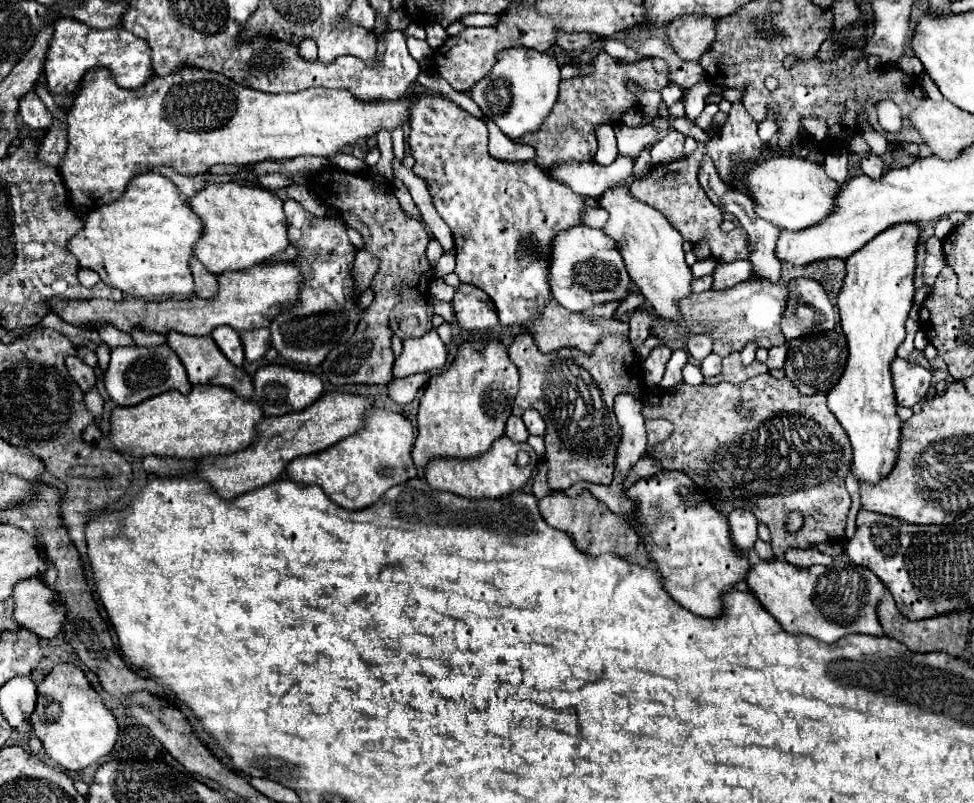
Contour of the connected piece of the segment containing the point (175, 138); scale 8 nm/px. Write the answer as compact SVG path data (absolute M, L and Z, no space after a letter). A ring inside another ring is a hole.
M93 68L83 76L79 94L77 94L75 104L71 108L71 114L67 114L67 124L69 124L67 140L69 140L69 144L67 144L67 152L65 152L63 160L59 162L59 174L61 174L61 178L63 178L65 186L67 186L67 192L69 192L69 198L73 200L73 204L85 204L85 208L93 210L93 208L99 208L103 204L109 204L109 202L117 200L125 192L125 186L129 184L129 180L133 180L137 174L149 172L149 168L155 168L155 166L171 166L179 174L197 176L197 174L209 172L213 166L221 166L221 164L249 166L249 164L257 164L257 162L263 162L263 160L291 160L291 158L309 156L309 154L311 156L321 156L321 158L333 158L339 152L339 148L343 148L347 144L353 144L353 142L357 142L361 138L375 136L381 128L387 128L391 132L393 128L403 126L407 122L407 118L409 118L411 102L413 102L411 98L401 98L401 100L395 100L395 102L391 102L391 100L359 102L347 90L329 90L329 88L309 88L309 90L295 92L295 94L263 94L263 92L257 92L257 90L251 90L251 88L243 88L243 86L235 84L233 80L229 80L223 74L215 74L215 72L201 70L201 68L185 68L185 70L169 74L169 76L153 76L145 86L141 86L137 90L125 90L125 88L117 86L117 82L109 76L109 70Z

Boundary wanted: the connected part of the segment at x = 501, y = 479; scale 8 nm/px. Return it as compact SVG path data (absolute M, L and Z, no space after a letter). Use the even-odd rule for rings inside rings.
M507 436L497 438L497 442L493 442L493 446L477 456L477 458L435 458L431 460L425 468L423 468L423 478L429 482L431 488L435 490L445 490L445 492L453 492L459 496L467 496L467 498L501 498L507 496L511 492L517 492L523 488L523 484L529 480L533 468L537 464L537 454L535 450L527 444L527 442L513 442ZM529 448L529 456L531 462L527 466L519 466L517 464L517 454L521 450Z

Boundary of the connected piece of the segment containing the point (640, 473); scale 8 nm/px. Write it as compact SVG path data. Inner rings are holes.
M641 458L641 460L629 470L629 476L625 478L625 488L633 486L637 480L641 480L641 478L645 478L645 476L653 476L653 474L657 474L657 472L661 472L661 466L657 464L657 460L653 460L653 458Z

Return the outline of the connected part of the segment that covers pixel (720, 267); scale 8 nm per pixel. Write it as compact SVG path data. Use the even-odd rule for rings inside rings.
M735 260L729 264L717 264L713 270L713 286L711 290L725 290L725 288L733 288L739 282L749 280L753 272L753 266L749 260Z

